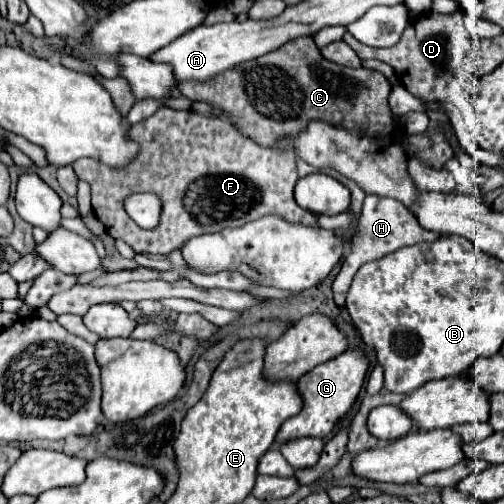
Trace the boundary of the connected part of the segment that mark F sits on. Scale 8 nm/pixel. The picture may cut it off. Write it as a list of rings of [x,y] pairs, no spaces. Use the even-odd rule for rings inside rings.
[[[159,109],[149,119],[131,127],[129,137],[141,145],[141,153],[133,159],[133,163],[125,169],[111,169],[99,161],[79,159],[71,167],[75,169],[81,181],[91,185],[91,205],[95,217],[105,225],[107,233],[115,239],[123,239],[137,253],[161,253],[167,255],[175,249],[181,249],[189,237],[217,233],[227,227],[241,227],[257,217],[265,217],[267,213],[277,213],[285,217],[285,221],[319,227],[317,215],[301,209],[295,203],[294,187],[299,179],[297,157],[293,149],[267,149],[255,145],[249,137],[241,135],[235,127],[231,127],[225,119],[219,117],[203,117],[195,111],[177,111],[177,109]],[[133,193],[157,193],[163,203],[161,221],[157,229],[141,229],[133,223],[133,219],[125,213],[123,199]]]

